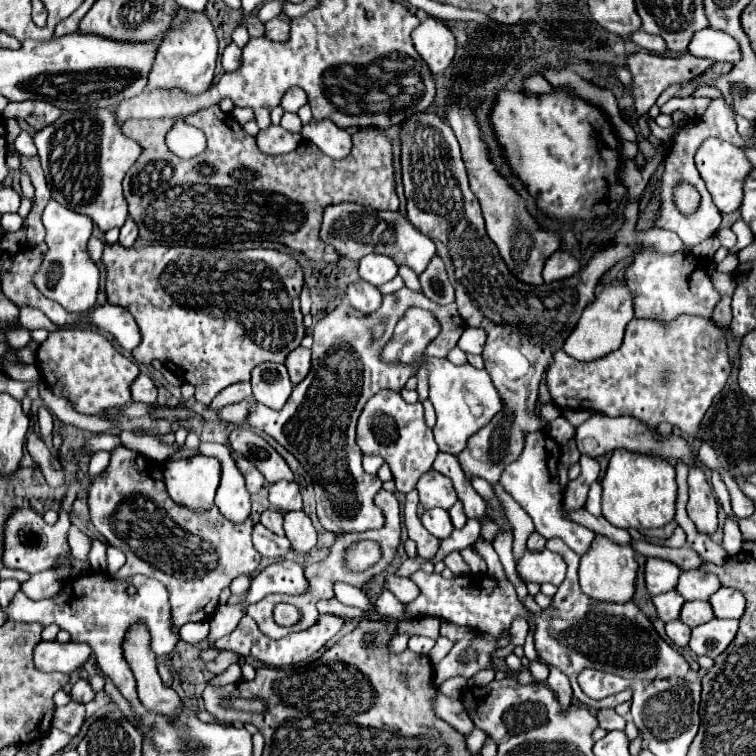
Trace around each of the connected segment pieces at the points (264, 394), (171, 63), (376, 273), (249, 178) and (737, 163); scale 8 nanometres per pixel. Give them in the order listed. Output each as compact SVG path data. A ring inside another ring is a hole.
M262 362L252 372L252 392L256 402L280 410L290 398L292 384L288 378L288 370L278 362Z
M186 14L186 20L164 34L164 40L158 48L158 56L154 62L154 72L150 72L148 90L150 88L182 88L190 94L202 94L210 88L214 80L214 68L218 58L218 40L216 32L206 18L206 14Z
M368 254L360 260L360 278L372 286L382 286L398 274L398 266L384 254Z
M218 106L196 112L186 118L186 124L204 130L208 146L202 154L182 160L174 156L164 138L172 128L172 120L140 120L130 118L124 122L122 130L126 136L142 144L144 154L128 170L122 186L128 202L130 218L138 224L140 238L146 242L166 244L166 246L204 246L226 250L236 242L280 242L292 250L306 254L316 262L336 262L340 256L328 244L318 240L318 228L322 218L322 208L338 202L358 202L362 206L378 210L398 210L398 196L394 192L394 168L392 168L392 146L388 138L374 128L362 128L352 134L352 154L346 160L330 160L322 154L318 146L302 142L294 152L284 156L266 156L258 150L256 138L246 134L242 126Z
M710 138L706 140L698 152L696 152L696 166L700 170L700 176L702 180L706 182L706 188L714 200L714 204L718 206L718 210L722 214L730 214L730 212L736 212L742 204L742 188L744 188L744 180L746 176L754 170L754 166L750 164L750 160L746 158L744 150L742 148L736 148L732 146L730 142L722 142L718 138Z

